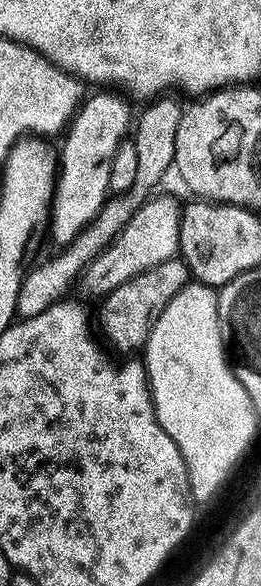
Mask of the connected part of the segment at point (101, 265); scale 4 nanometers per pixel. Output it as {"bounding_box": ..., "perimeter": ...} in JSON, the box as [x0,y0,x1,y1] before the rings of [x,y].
{"bounding_box":[79,196,182,299],"perimeter":[[[150,196],[139,207],[139,211],[135,211],[135,215],[127,223],[127,227],[123,227],[121,234],[86,267],[79,278],[79,289],[101,299],[115,287],[127,283],[127,279],[159,267],[159,263],[178,256],[181,247],[179,227],[182,208],[182,202],[174,197]]]}

